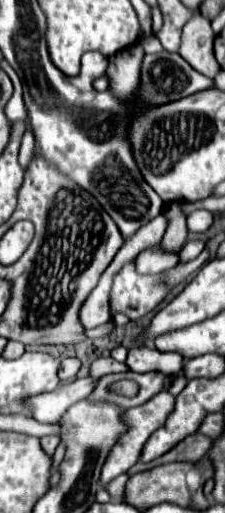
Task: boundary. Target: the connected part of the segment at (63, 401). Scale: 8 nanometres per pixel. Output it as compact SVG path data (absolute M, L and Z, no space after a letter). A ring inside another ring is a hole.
M95 377L75 379L69 385L61 385L61 389L55 389L53 393L41 393L41 397L33 397L33 401L29 401L29 405L33 405L33 417L39 423L57 423L65 409L93 393L97 383L99 379Z

